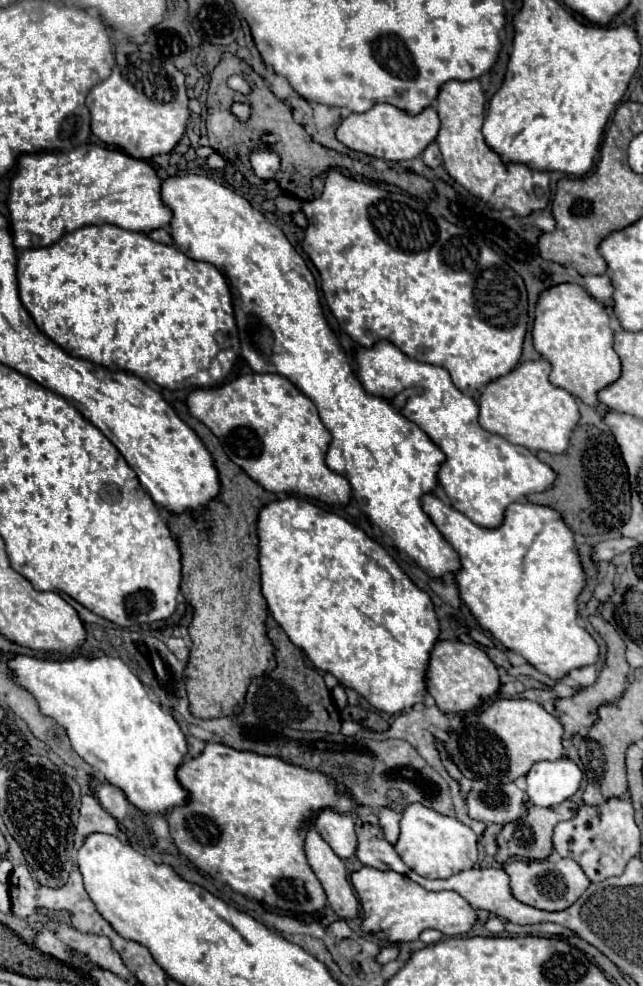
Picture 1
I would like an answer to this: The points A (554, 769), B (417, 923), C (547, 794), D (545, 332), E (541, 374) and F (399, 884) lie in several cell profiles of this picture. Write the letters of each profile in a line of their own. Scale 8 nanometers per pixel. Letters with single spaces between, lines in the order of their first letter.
A C
B F
D
E

